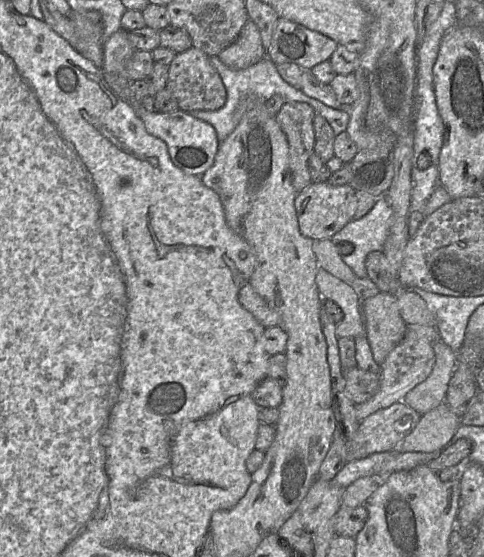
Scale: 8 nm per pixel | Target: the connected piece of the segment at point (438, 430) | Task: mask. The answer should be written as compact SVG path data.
M442 403L422 414L415 428L394 449L403 453L437 451L450 444L461 424L462 417Z

